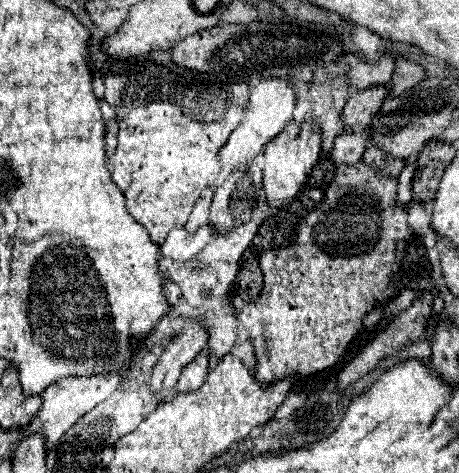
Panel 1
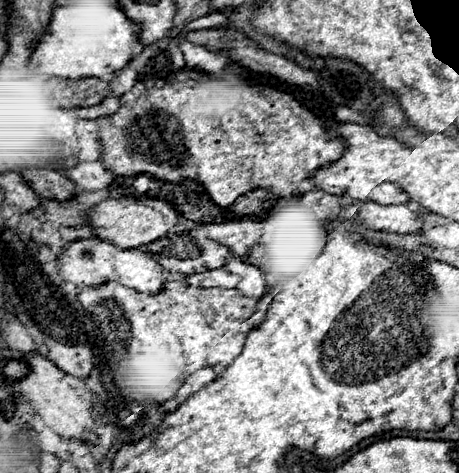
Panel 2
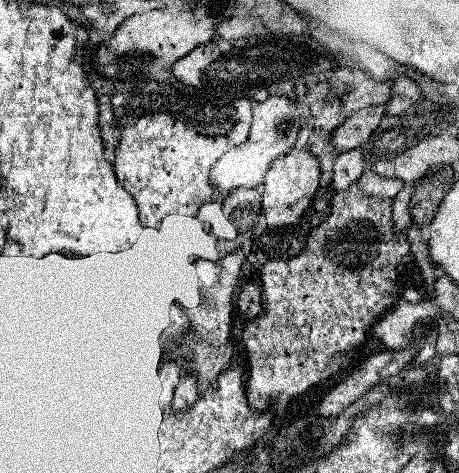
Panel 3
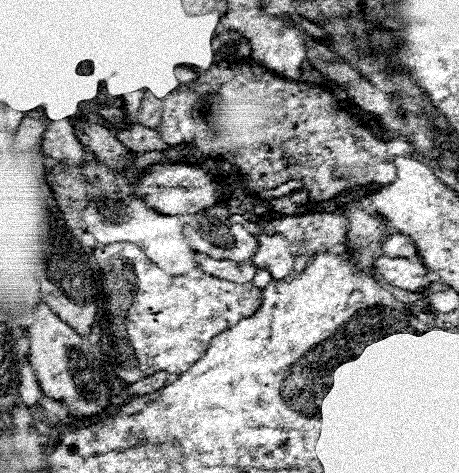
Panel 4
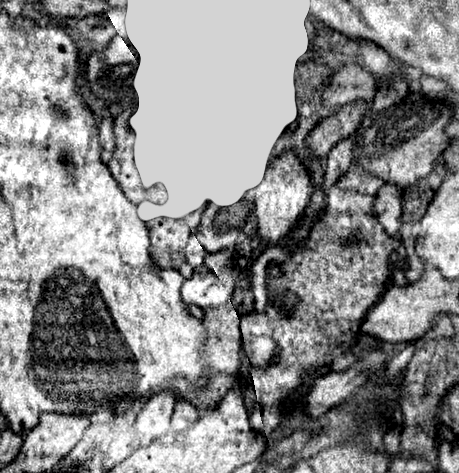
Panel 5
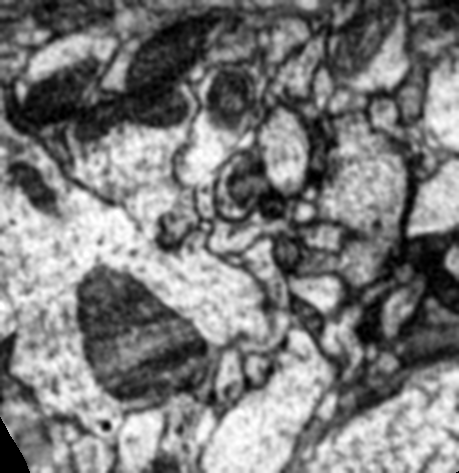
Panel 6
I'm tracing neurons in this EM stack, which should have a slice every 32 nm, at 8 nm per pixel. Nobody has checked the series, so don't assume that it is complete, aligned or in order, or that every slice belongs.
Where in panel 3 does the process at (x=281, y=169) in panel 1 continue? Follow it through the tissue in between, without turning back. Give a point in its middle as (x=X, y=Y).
(x=292, y=181)

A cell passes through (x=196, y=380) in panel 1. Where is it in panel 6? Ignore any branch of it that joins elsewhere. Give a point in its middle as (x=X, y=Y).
(x=256, y=366)

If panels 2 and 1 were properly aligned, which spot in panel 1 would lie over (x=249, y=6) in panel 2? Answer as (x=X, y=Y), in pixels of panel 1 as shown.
(x=427, y=369)

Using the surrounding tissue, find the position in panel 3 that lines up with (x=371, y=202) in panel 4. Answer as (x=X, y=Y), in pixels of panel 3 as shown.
(x=231, y=382)

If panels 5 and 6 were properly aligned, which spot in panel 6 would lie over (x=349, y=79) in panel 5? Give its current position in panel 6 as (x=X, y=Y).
(x=285, y=26)

